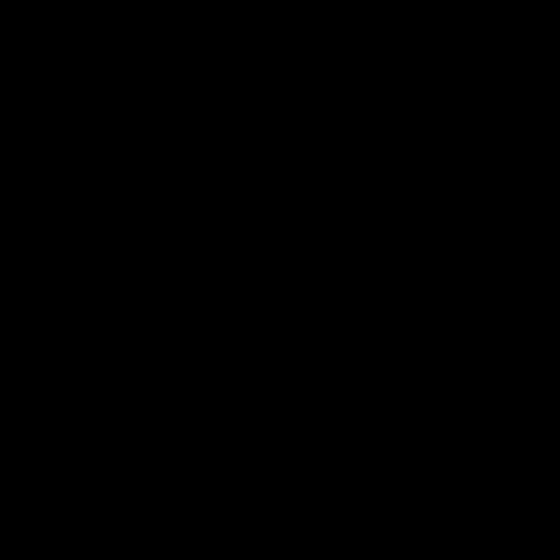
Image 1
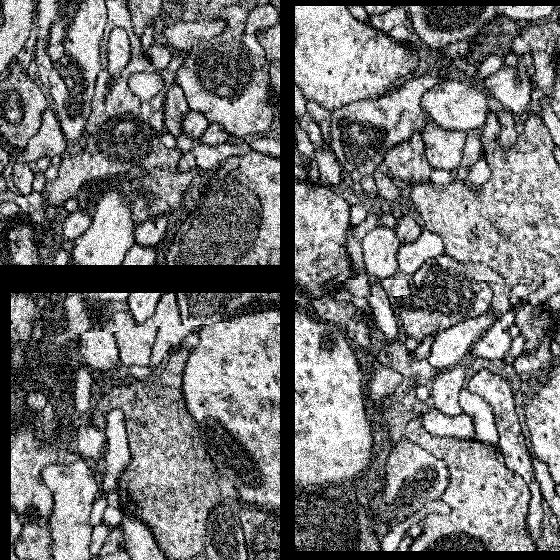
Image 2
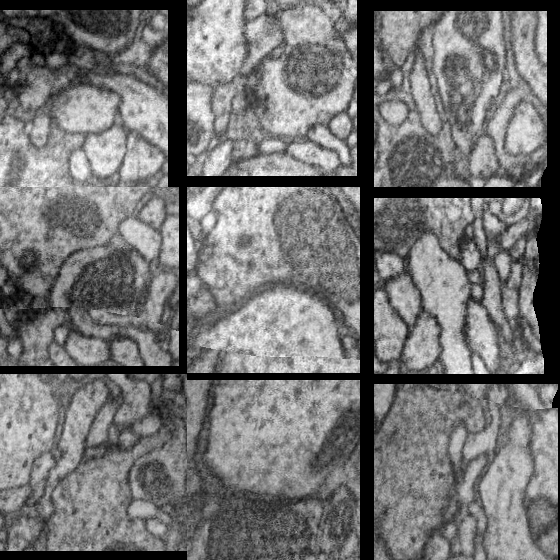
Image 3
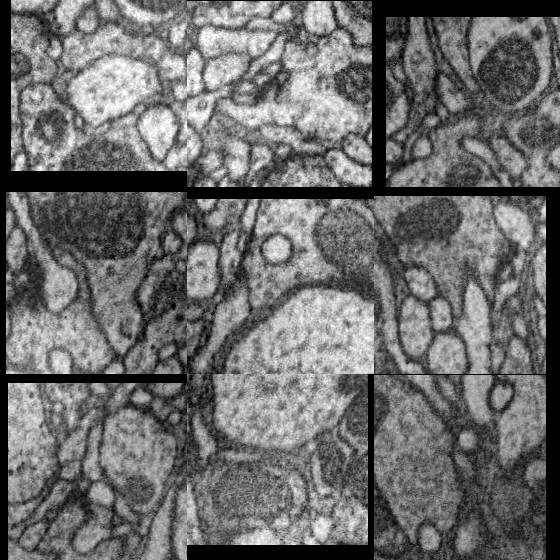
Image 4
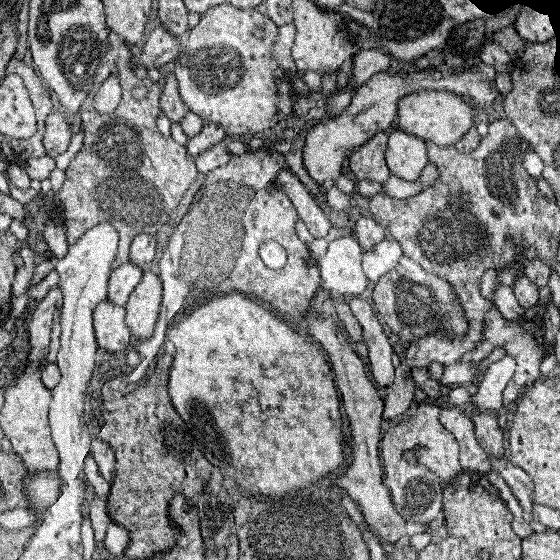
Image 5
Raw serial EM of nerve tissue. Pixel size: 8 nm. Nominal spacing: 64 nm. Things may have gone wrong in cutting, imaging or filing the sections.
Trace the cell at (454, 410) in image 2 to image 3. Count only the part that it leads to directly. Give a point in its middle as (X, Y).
(136, 394)

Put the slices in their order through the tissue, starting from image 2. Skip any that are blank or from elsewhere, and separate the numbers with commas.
2, 3, 5, 4

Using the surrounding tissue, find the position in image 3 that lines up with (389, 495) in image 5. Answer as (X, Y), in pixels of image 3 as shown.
(180, 474)

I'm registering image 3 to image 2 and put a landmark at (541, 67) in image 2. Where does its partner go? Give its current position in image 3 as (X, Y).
(6, 69)

